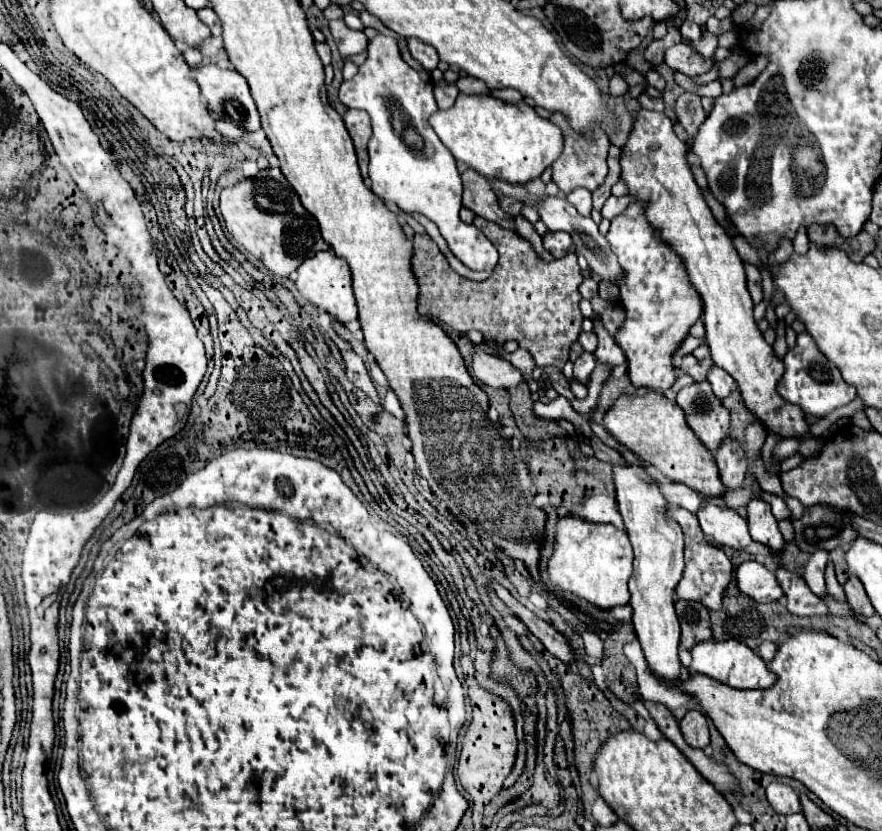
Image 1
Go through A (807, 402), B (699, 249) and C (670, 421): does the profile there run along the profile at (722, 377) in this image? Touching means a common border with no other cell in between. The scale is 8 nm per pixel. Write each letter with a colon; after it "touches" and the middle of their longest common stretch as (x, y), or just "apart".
A: apart
B: touches (727, 372)
C: apart

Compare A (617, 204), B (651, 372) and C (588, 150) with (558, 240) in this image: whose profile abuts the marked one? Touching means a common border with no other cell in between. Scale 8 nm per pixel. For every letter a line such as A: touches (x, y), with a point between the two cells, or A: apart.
A: apart
B: apart
C: apart

